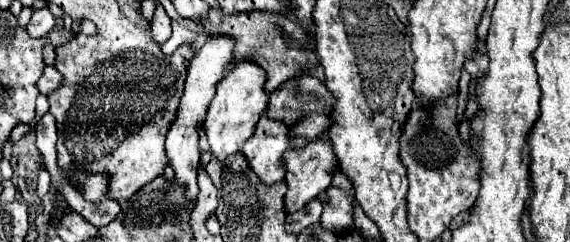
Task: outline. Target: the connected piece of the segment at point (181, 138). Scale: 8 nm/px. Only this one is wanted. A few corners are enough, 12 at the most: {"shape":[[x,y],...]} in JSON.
{"shape":[[214,34],[188,66],[166,136],[174,178],[196,200],[204,126],[236,40]]}

